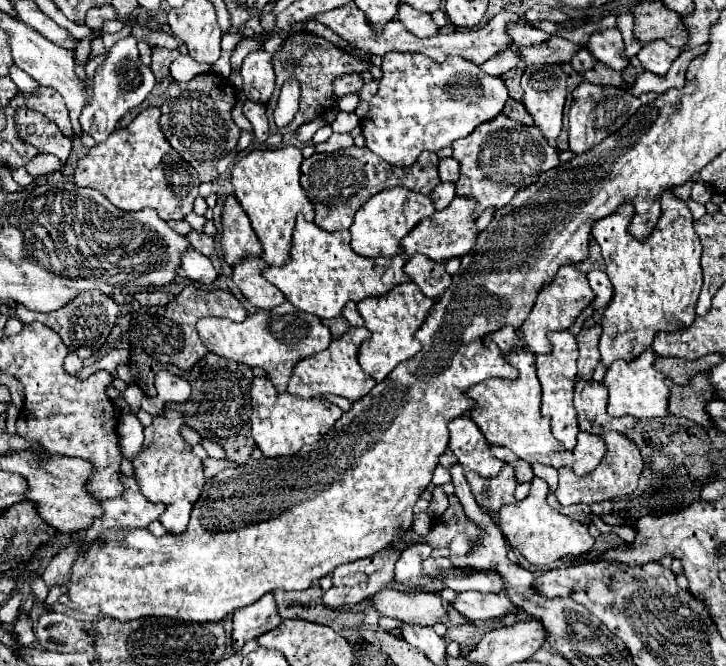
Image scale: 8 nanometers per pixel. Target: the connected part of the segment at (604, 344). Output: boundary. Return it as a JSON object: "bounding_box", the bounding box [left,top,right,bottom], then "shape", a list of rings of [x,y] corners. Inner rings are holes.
{"bounding_box":[591,189,703,367],"shape":[[[671,189],[663,191],[659,223],[645,239],[635,239],[629,233],[629,223],[633,215],[635,215],[633,203],[625,201],[623,205],[619,205],[619,209],[613,215],[607,215],[595,221],[591,229],[591,235],[601,245],[601,253],[605,259],[605,271],[613,283],[613,299],[603,313],[603,321],[601,321],[603,335],[599,339],[601,361],[605,367],[609,367],[617,359],[631,361],[639,353],[643,353],[643,349],[651,349],[651,343],[657,331],[671,331],[675,327],[689,325],[695,319],[695,305],[697,305],[699,289],[703,285],[701,265],[699,265],[701,241],[697,233],[693,231],[693,217],[685,201],[677,199]]]}

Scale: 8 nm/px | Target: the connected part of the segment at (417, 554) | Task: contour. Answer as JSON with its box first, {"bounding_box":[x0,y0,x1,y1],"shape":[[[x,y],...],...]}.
{"bounding_box":[395,543,431,591],"shape":[[[417,543],[407,547],[395,565],[395,583],[403,591],[415,591],[419,587],[419,577],[423,575],[423,561],[431,555],[431,547]]]}

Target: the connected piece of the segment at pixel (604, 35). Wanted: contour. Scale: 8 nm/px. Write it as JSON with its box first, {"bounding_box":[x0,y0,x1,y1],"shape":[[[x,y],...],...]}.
{"bounding_box":[587,27,627,71],"shape":[[[615,27],[593,33],[587,41],[587,49],[597,61],[603,61],[615,71],[623,71],[627,67],[627,59],[623,57],[623,39]]]}

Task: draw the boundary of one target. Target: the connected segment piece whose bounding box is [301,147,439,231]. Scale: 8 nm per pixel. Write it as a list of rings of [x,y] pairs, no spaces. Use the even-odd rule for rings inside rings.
[[[349,147],[337,153],[313,153],[309,159],[303,159],[301,163],[301,187],[315,207],[315,225],[319,225],[325,231],[339,231],[349,229],[355,211],[371,195],[387,187],[401,185],[411,191],[429,195],[431,189],[439,183],[437,163],[439,157],[427,151],[423,151],[419,155],[419,161],[407,169],[395,169],[393,165],[379,161],[379,157],[375,157],[375,153],[371,153],[367,147]]]

